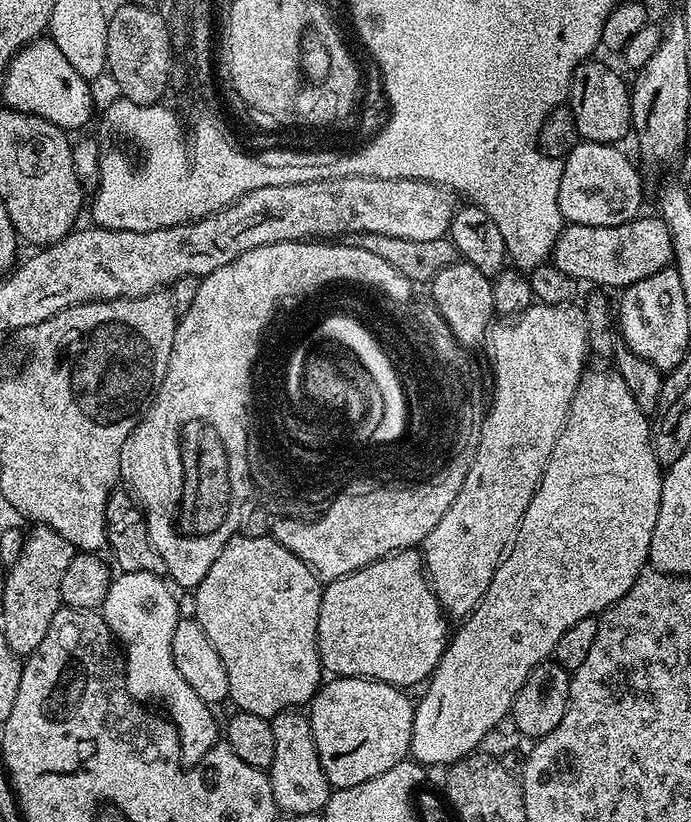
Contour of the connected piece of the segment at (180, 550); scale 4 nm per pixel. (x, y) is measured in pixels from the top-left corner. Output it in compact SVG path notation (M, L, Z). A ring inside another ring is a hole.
M287 240L277 244L258 246L254 250L246 250L246 254L234 258L234 262L203 277L194 302L179 317L174 334L174 346L170 350L170 362L166 366L166 378L162 378L160 388L152 397L148 407L144 409L138 426L134 426L130 438L126 438L120 455L120 475L123 483L127 485L140 507L144 509L148 518L150 542L154 542L154 550L162 554L167 579L177 589L180 587L195 590L202 582L202 578L206 578L206 570L214 566L214 558L218 558L218 554L222 554L228 541L240 532L238 518L240 518L240 511L244 508L244 492L248 492L248 484L244 484L244 392L248 392L248 364L252 364L252 352L256 352L256 332L260 332L260 324L264 324L264 316L268 316L268 312L272 309L272 300L276 300L276 296L285 296L288 292L300 292L300 288L309 288L310 285L316 284L316 280L328 280L335 276L356 276L356 280L372 280L372 284L380 284L380 288L388 288L392 296L408 296L409 290L414 288L414 284L404 274L400 274L385 259L378 258L377 255L370 254L367 250L355 248L345 242Z

